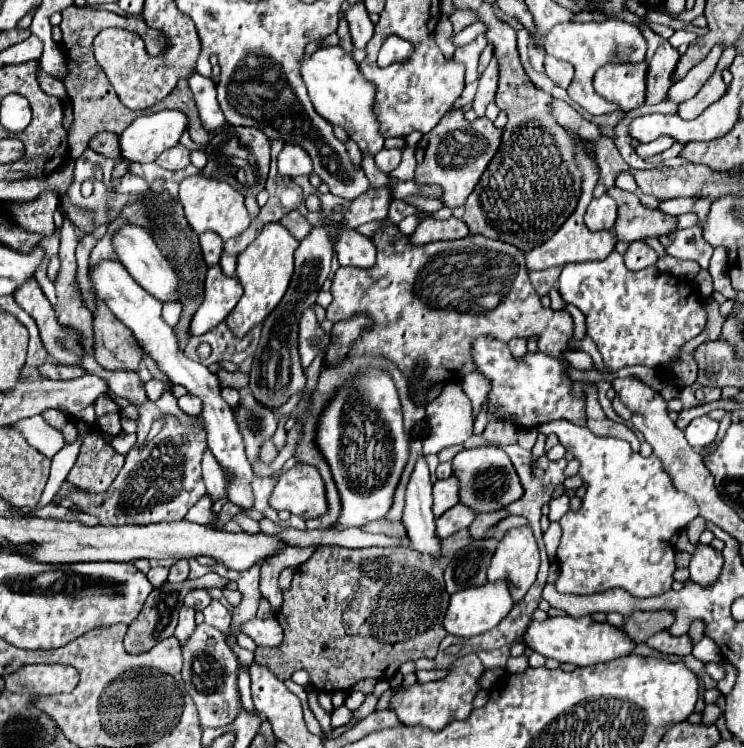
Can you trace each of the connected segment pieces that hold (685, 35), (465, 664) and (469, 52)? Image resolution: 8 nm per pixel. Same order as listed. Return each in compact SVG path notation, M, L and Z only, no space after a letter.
M675 31L673 37L669 39L669 43L671 43L673 47L679 47L681 43L691 43L691 41L695 41L695 39L697 39L697 35L691 33L691 31Z
M467 653L449 665L449 673L441 681L413 683L409 687L393 687L389 709L397 713L397 719L405 725L425 725L433 731L443 729L447 723L465 719L473 711L473 699L479 691L479 679L485 673L481 659L475 653Z
M479 35L473 43L469 43L465 47L459 47L455 51L455 59L461 61L461 63L465 63L465 67L467 67L467 77L465 77L467 83L473 83L473 81L479 79L477 61L479 61L479 55L483 53L485 45L487 45L487 37L485 35Z

